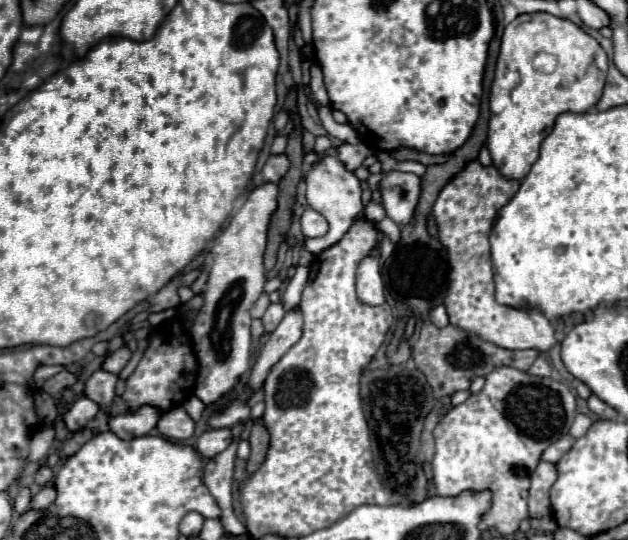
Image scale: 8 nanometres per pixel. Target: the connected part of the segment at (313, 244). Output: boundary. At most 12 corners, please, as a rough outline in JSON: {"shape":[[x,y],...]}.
{"shape":[[336,157],[306,175],[310,208],[329,231],[306,239],[314,255],[338,243],[364,209],[360,179]]}

